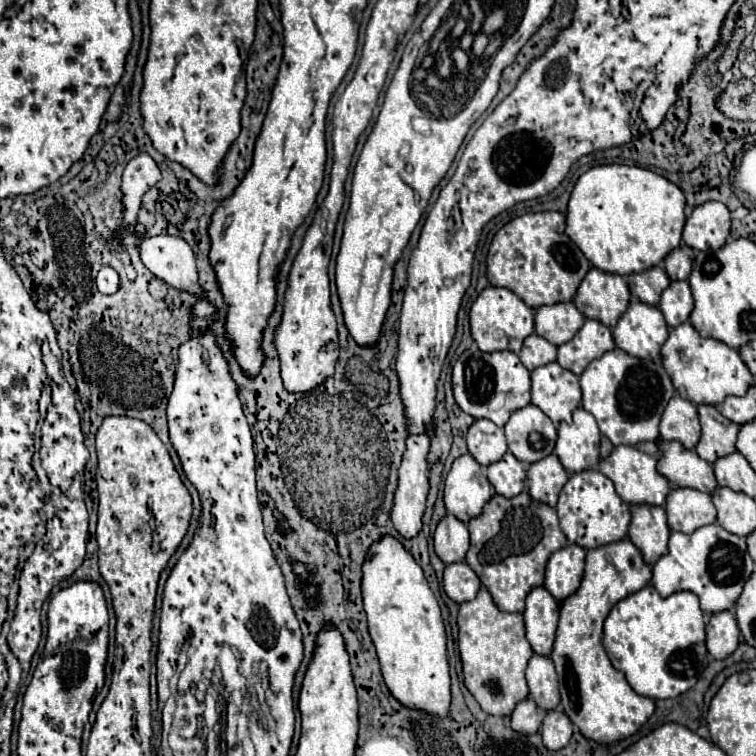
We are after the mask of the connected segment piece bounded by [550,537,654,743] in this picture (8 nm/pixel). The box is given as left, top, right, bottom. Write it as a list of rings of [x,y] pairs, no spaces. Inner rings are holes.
[[[620,539],[602,547],[594,547],[586,551],[586,569],[580,587],[576,593],[566,597],[560,605],[560,621],[558,621],[558,631],[556,631],[556,641],[554,649],[550,653],[556,673],[560,677],[560,697],[562,697],[562,707],[570,721],[582,731],[584,737],[594,739],[598,743],[612,743],[624,737],[634,735],[654,713],[654,699],[642,697],[634,693],[634,689],[628,685],[626,677],[616,671],[602,647],[602,623],[608,617],[610,609],[630,593],[636,593],[638,589],[646,587],[650,583],[650,565],[644,561],[640,549],[628,539]]]

